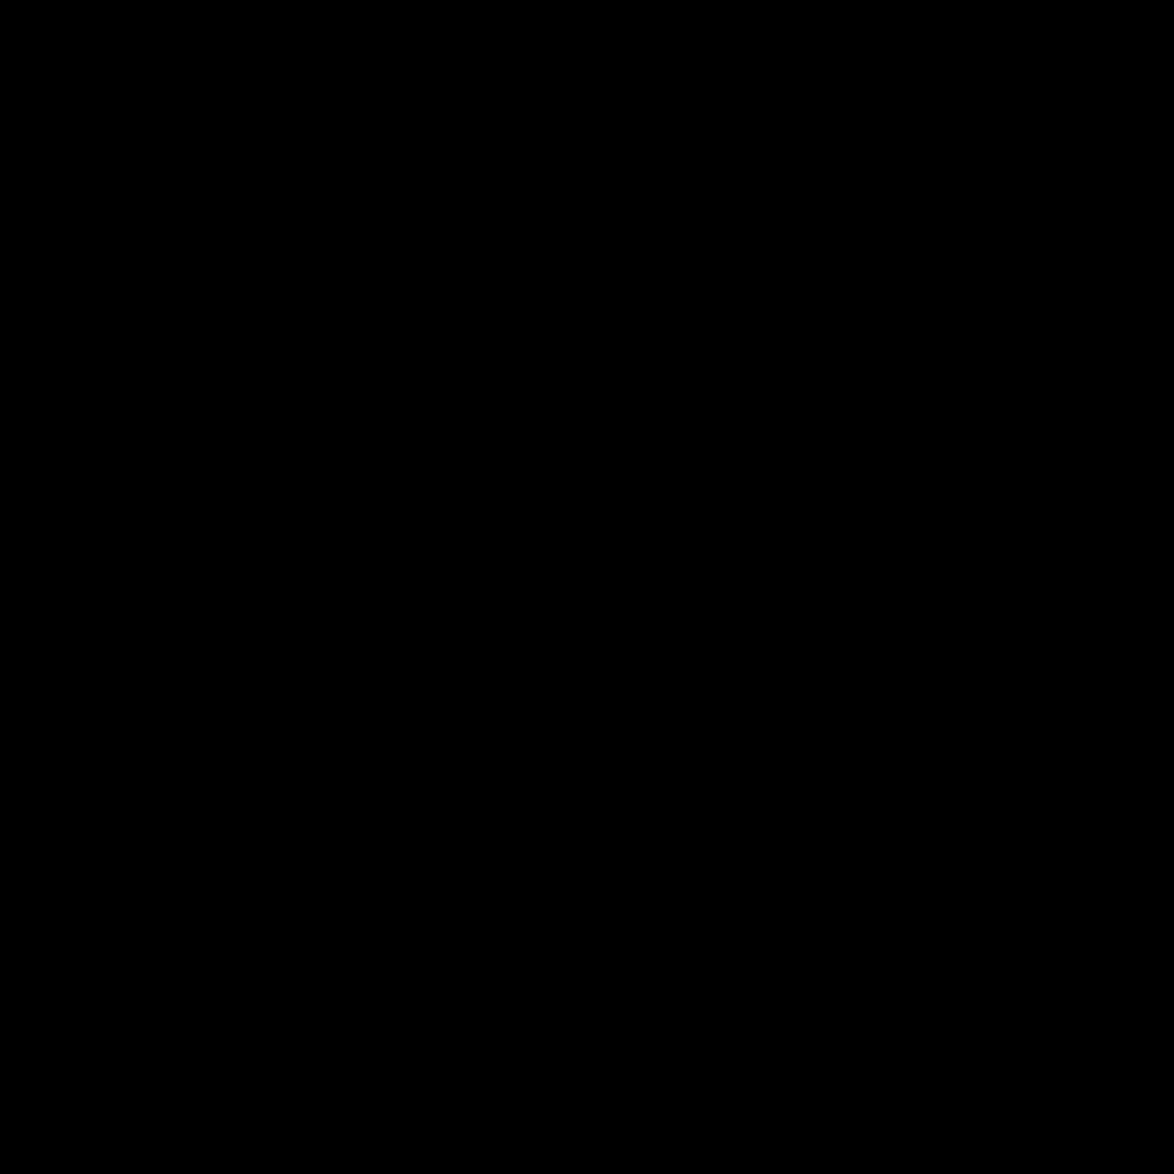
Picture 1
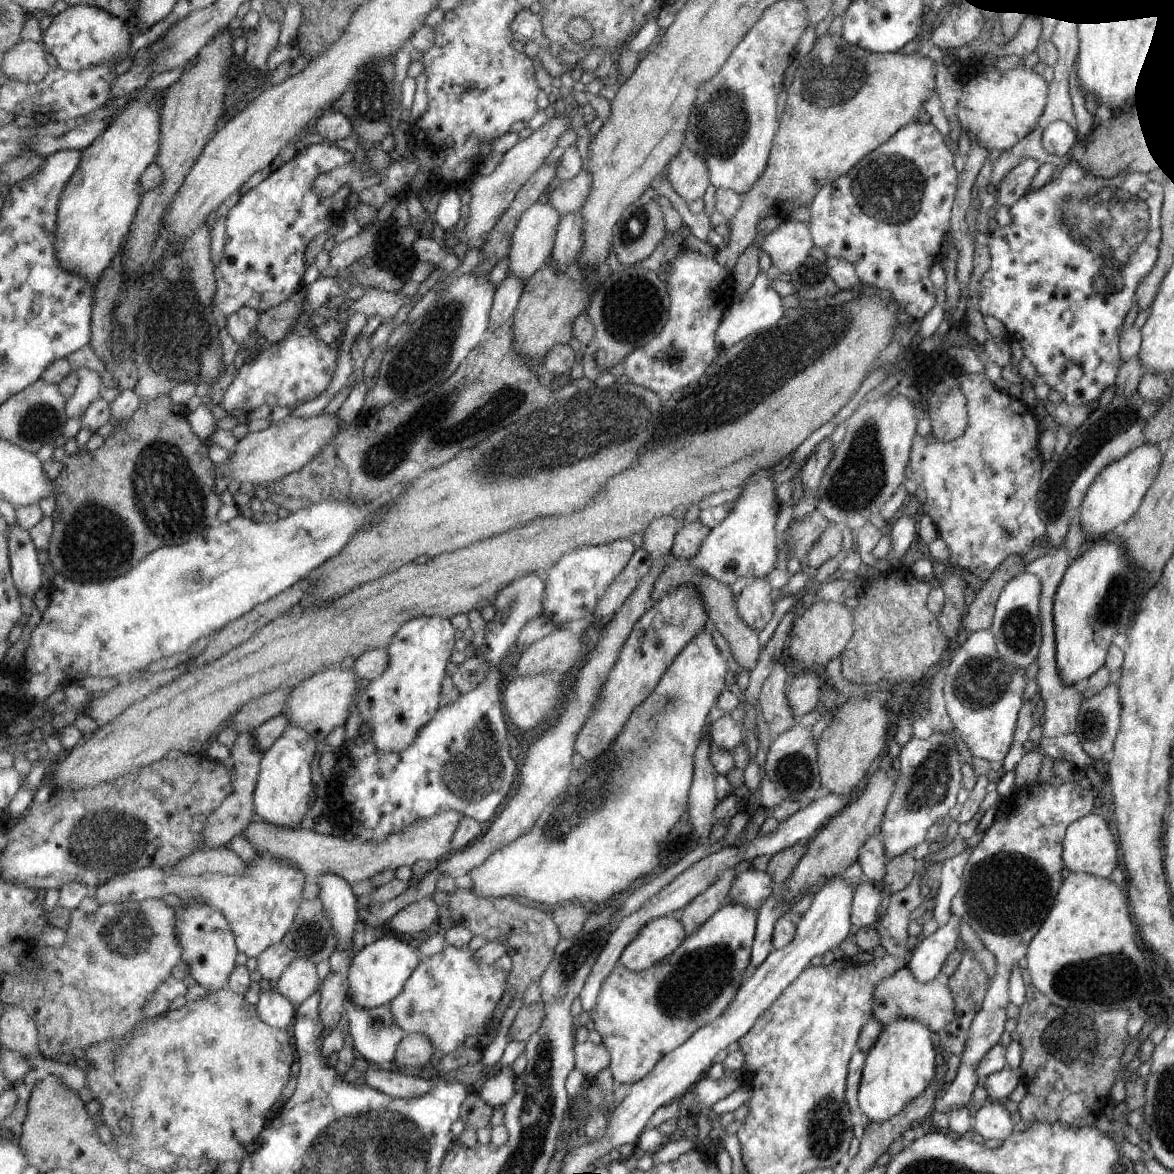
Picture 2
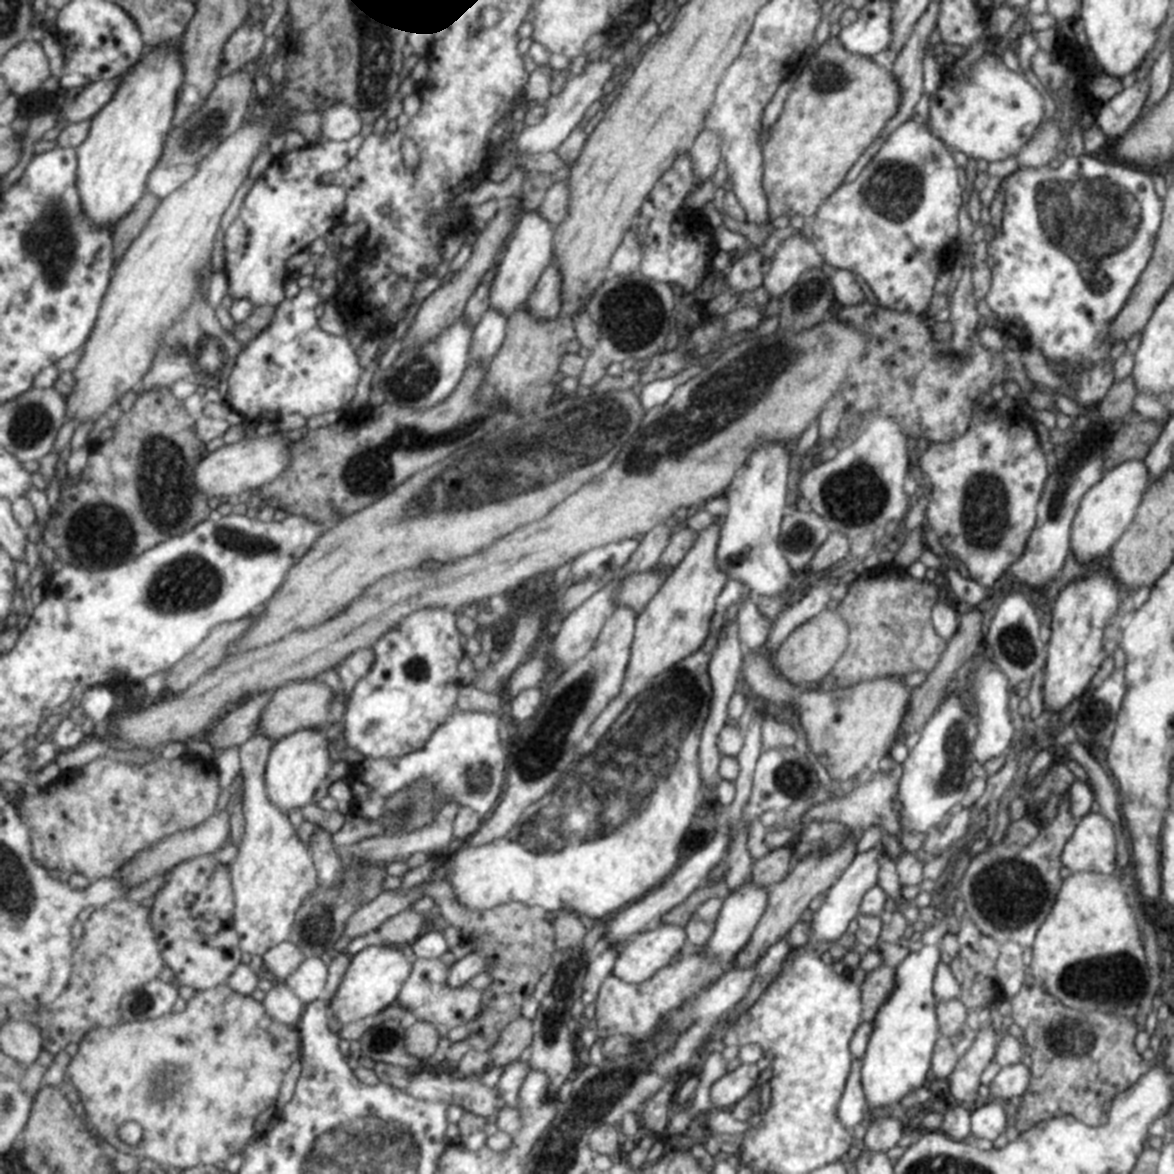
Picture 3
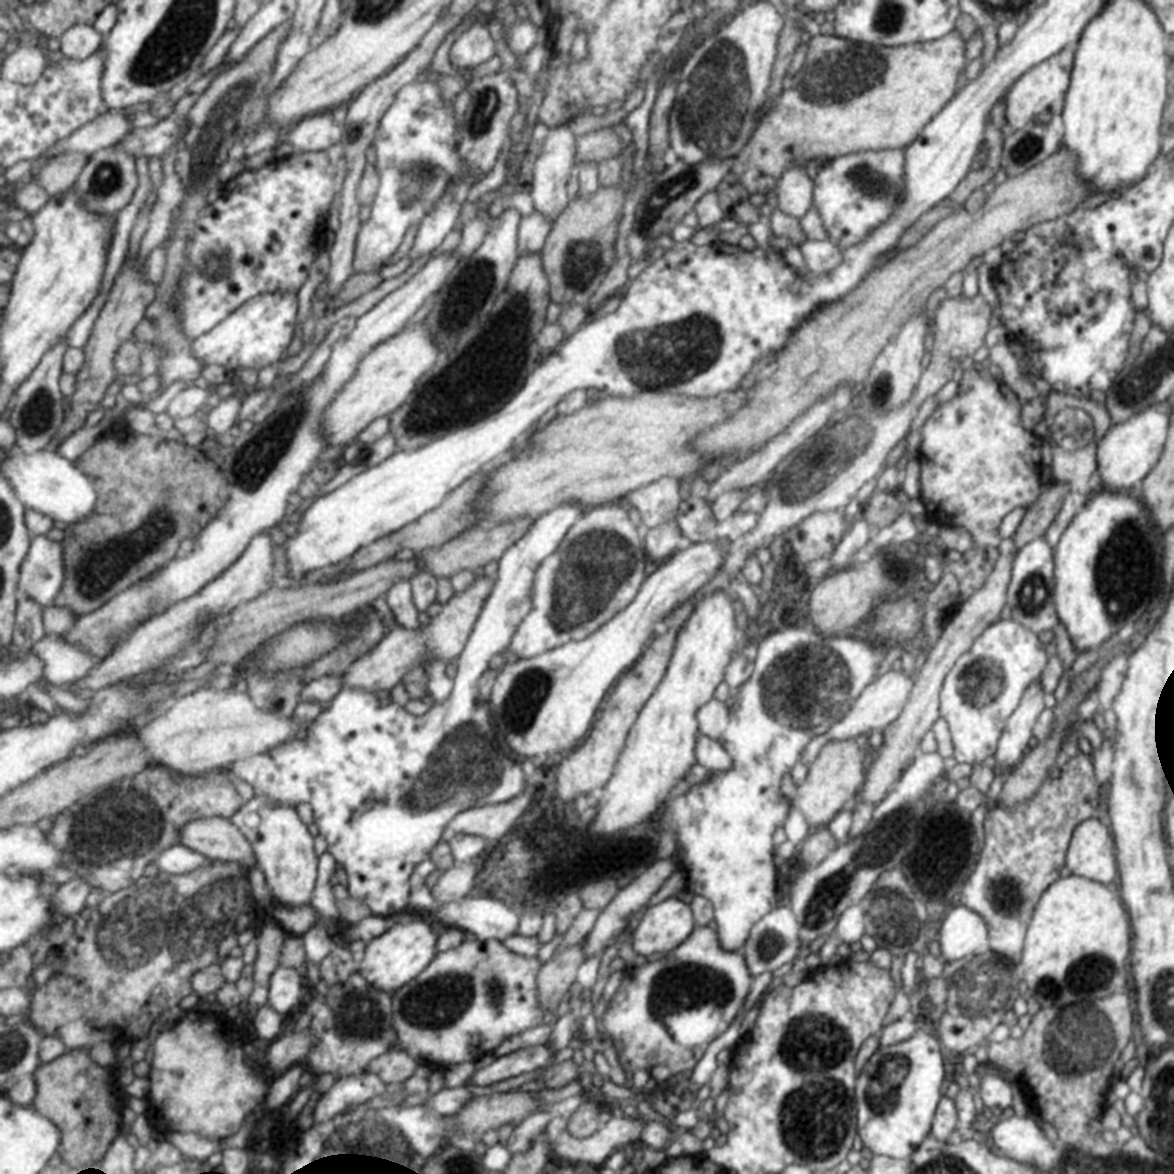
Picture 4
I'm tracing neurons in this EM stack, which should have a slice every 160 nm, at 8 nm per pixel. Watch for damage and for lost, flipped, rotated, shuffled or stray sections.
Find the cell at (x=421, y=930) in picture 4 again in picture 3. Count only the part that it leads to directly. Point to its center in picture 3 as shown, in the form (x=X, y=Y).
(x=376, y=977)

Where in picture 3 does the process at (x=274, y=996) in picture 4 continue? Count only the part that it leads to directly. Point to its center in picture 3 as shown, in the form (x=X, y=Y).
(x=309, y=982)

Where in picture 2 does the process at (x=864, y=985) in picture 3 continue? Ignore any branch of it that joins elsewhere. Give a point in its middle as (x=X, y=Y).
(x=899, y=997)

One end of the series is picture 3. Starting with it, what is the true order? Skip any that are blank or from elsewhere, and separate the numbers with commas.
3, 2, 4

